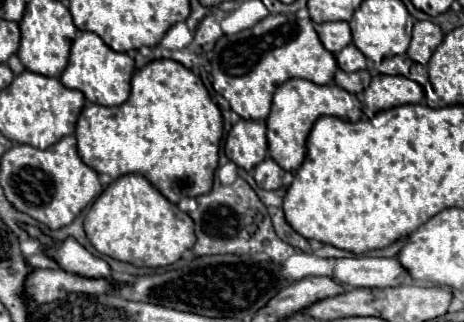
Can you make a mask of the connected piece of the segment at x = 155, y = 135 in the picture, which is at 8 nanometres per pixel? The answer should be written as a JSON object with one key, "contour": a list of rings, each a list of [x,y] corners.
{"contour":[[[160,59],[134,73],[132,93],[126,103],[118,107],[86,105],[76,123],[76,139],[82,161],[96,173],[106,173],[112,179],[126,173],[138,173],[146,177],[168,201],[178,203],[182,197],[198,197],[212,189],[222,141],[222,115],[198,75],[178,61]]]}

